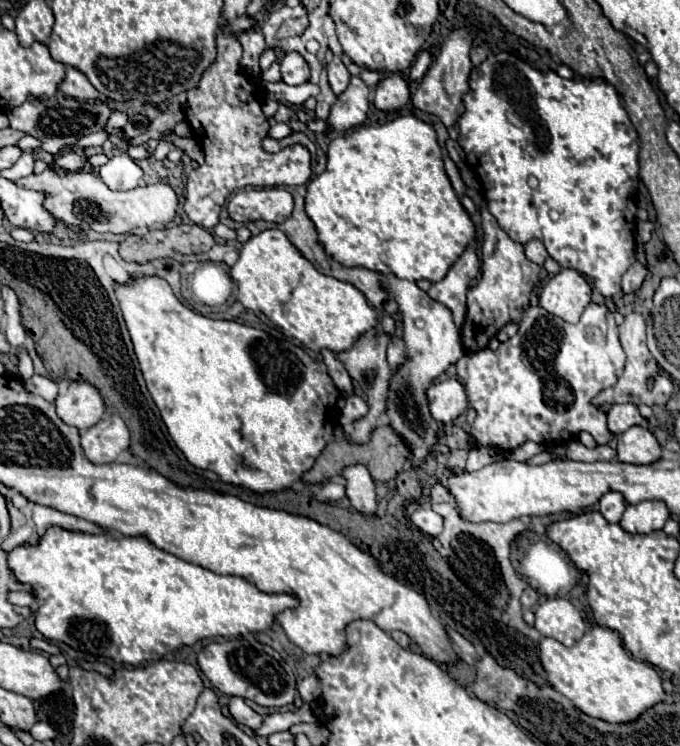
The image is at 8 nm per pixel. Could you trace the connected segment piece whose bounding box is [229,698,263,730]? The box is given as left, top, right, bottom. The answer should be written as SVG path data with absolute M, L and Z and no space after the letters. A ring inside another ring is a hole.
M231 698L231 700L229 700L229 712L231 712L231 716L233 716L239 724L245 724L245 726L249 726L249 728L253 728L253 730L261 728L261 724L263 724L263 716L257 714L253 708L249 708L249 706L243 702L243 698Z

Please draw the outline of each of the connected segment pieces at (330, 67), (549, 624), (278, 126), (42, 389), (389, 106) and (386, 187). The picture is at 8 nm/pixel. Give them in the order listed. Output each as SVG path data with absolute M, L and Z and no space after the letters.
M333 54L333 60L325 64L325 72L327 72L327 78L329 78L331 90L333 90L335 94L345 92L345 88L349 86L351 74L349 74L349 70L345 68L345 64L341 62L341 56Z
M545 598L535 608L535 628L547 638L573 646L585 634L585 620L567 598Z
M273 122L267 134L269 134L271 138L275 138L275 140L281 140L281 138L285 138L285 136L291 134L291 128L289 128L287 124L283 124L283 122Z
M35 376L35 380L31 382L31 392L43 396L45 400L53 402L57 396L57 382L53 378L45 378L45 376Z
M399 74L385 76L375 88L375 106L379 110L395 110L409 102L409 86Z
M413 114L399 116L399 118L385 122L385 124L379 124L379 126L359 126L351 134L337 136L329 144L325 172L321 176L317 176L315 180L311 180L311 184L309 184L307 198L305 198L305 210L309 212L309 218L315 222L317 232L321 236L321 244L325 244L325 250L329 252L329 256L333 256L335 260L339 260L345 266L363 266L363 268L369 268L369 270L375 270L375 272L381 272L381 274L389 272L389 274L395 274L397 278L405 278L405 280L411 280L411 282L417 282L421 278L425 278L429 282L443 280L445 274L449 272L449 268L453 266L453 262L465 252L469 242L475 238L475 224L469 218L463 204L459 202L459 198L457 198L457 194L455 194L455 190L453 190L453 186L451 186L451 182L445 174L441 148L437 144L437 134L435 134L433 126L415 118Z

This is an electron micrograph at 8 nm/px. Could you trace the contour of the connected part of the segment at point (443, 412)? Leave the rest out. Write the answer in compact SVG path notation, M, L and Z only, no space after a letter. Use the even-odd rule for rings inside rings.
M457 380L435 382L429 388L427 396L429 396L429 406L433 412L433 418L443 424L453 422L467 410L467 394Z

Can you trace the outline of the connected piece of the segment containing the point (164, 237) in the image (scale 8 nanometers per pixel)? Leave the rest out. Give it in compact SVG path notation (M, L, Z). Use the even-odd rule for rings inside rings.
M181 224L177 228L153 230L147 236L127 236L119 254L127 262L151 262L155 258L173 258L173 254L201 254L215 244L209 230L197 224Z

